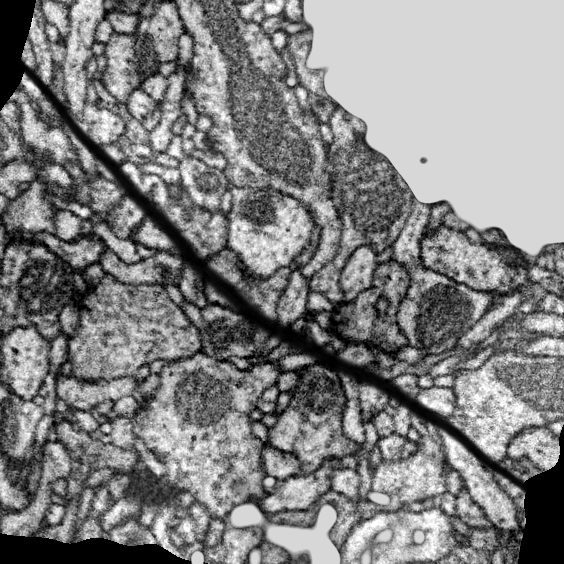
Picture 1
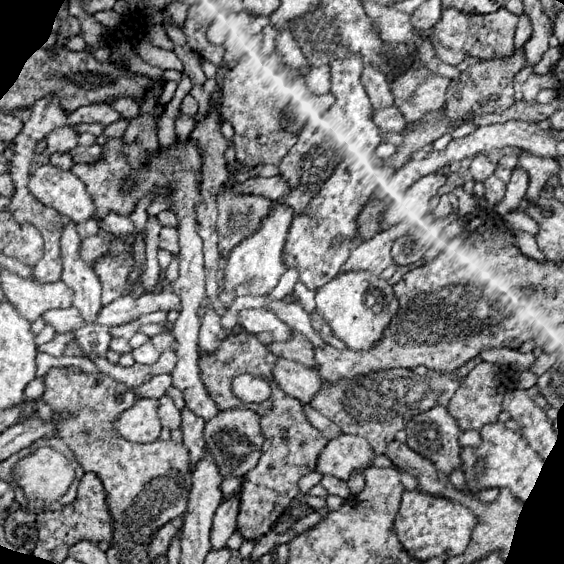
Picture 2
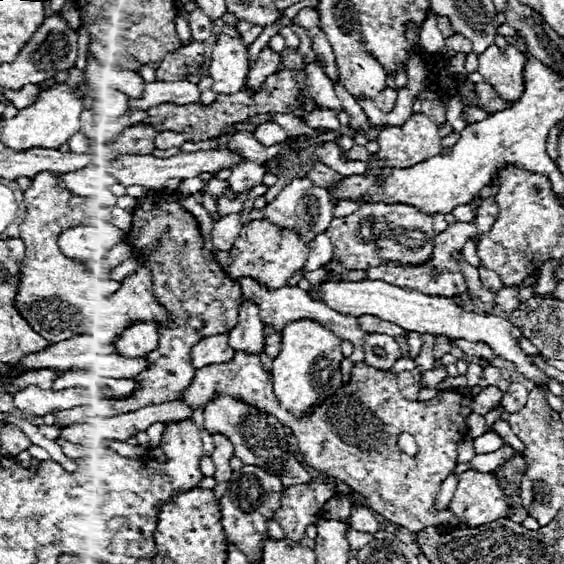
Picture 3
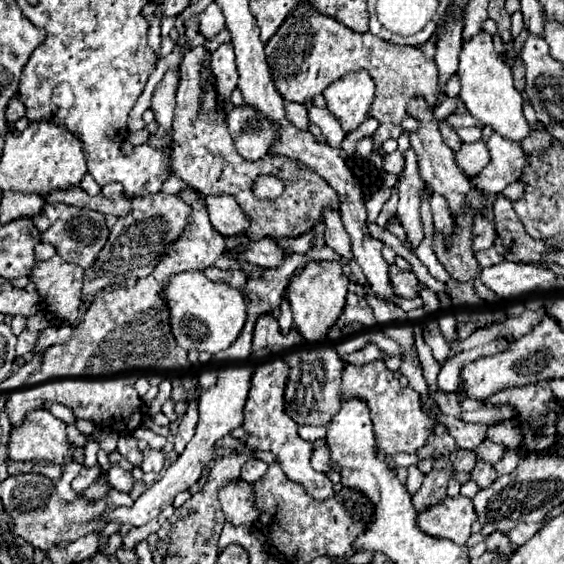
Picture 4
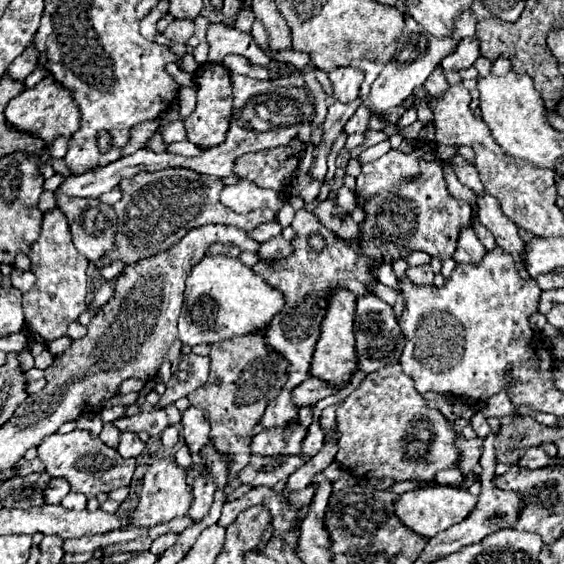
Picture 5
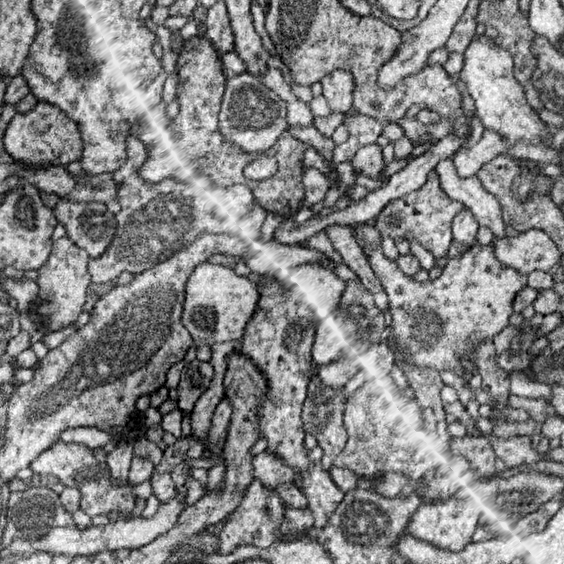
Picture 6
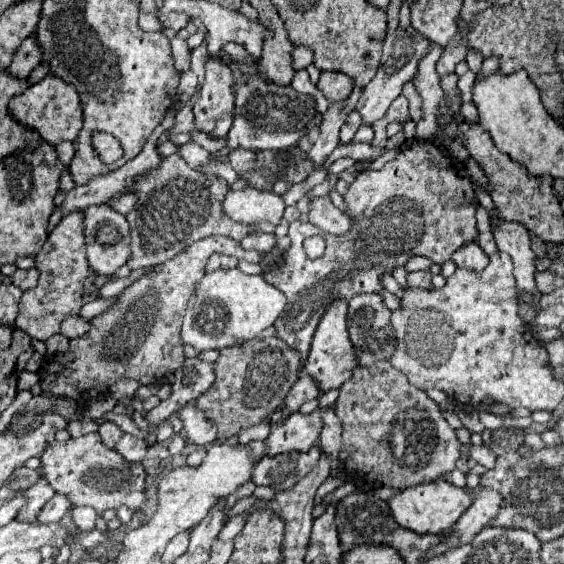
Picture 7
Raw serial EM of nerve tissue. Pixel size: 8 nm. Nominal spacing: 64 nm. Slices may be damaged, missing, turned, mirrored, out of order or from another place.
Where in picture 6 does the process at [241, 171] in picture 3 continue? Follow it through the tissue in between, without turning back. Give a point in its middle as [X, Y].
[409, 264]

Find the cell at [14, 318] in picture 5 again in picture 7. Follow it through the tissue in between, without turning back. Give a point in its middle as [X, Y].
[5, 309]

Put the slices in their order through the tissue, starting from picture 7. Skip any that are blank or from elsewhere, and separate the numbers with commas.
7, 5, 1, 6, 2, 4, 3

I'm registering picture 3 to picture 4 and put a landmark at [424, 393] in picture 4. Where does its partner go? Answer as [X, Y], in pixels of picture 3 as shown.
[383, 117]

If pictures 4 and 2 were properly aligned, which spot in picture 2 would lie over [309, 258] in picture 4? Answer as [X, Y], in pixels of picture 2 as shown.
[247, 307]

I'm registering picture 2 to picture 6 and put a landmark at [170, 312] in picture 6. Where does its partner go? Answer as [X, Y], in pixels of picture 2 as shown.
[399, 318]

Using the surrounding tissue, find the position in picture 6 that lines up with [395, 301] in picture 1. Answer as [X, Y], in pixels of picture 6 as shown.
[253, 156]

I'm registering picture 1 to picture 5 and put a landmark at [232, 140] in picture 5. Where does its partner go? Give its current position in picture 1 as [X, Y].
[425, 278]

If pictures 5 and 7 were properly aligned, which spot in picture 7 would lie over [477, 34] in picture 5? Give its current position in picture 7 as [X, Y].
[467, 27]

